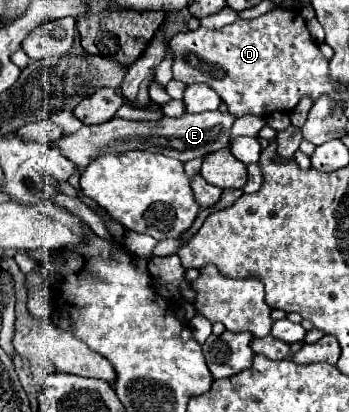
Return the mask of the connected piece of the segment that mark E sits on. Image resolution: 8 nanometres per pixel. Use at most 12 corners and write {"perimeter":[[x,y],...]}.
{"perimeter":[[232,114],[114,116],[54,142],[76,166],[102,154],[180,162],[228,146]]}

